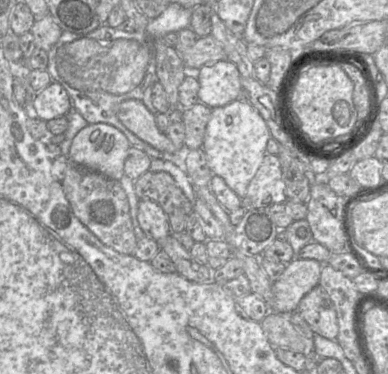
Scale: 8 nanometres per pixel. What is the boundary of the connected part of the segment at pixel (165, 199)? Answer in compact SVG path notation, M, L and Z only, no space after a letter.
M148 170L134 181L134 186L139 199L156 202L168 215L171 234L185 231L193 205L171 174Z

